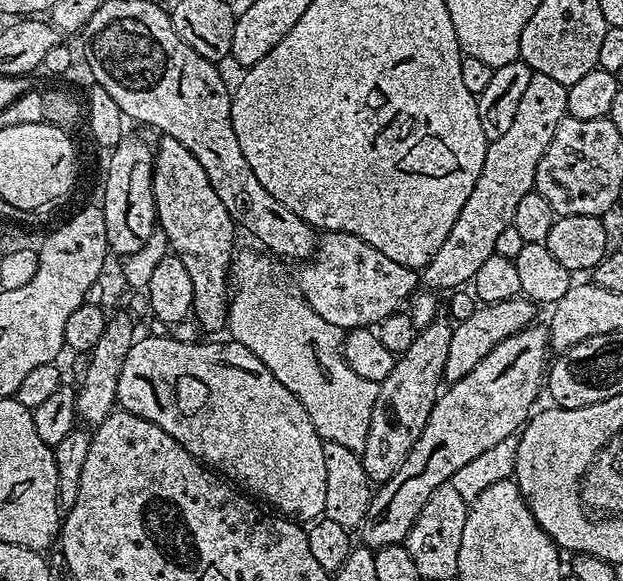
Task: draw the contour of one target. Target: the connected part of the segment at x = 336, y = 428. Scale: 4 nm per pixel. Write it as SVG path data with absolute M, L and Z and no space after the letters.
M246 249L242 254L239 252L233 258L233 264L229 271L229 288L232 292L229 294L229 309L226 317L228 332L230 331L229 336L233 340L240 342L244 347L248 347L248 351L252 351L252 355L256 355L256 359L260 359L260 363L264 363L264 367L268 367L268 371L272 371L272 375L276 375L276 379L280 379L280 383L284 383L284 387L288 387L288 391L292 391L292 395L296 395L296 399L300 399L304 411L308 411L308 415L312 419L312 427L322 437L323 442L331 441L343 447L361 451L368 435L368 423L372 415L372 407L376 403L379 382L360 379L360 375L356 375L356 371L352 371L352 367L348 367L348 363L342 354L342 346L344 344L343 330L332 327L332 323L326 322L325 319L320 319L320 315L316 315L316 311L312 311L312 307L302 298L301 293L292 288L291 282L289 285L282 278L282 273L278 270L279 262L273 256L267 255L262 251L257 252L253 253L252 250Z

